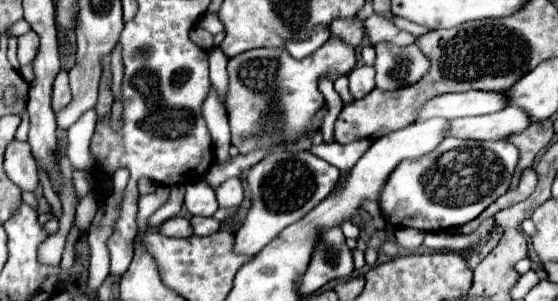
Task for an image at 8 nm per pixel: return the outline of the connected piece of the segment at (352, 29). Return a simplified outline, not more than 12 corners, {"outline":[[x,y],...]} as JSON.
{"outline":[[334,19],[332,35],[358,47],[364,37],[364,23],[354,19]]}

